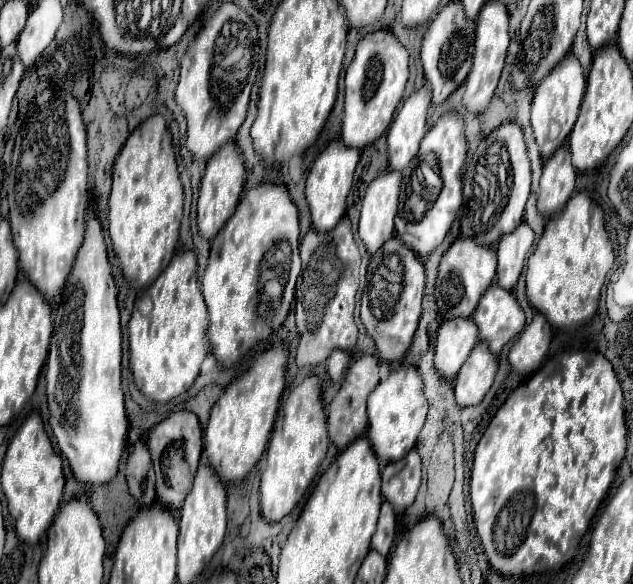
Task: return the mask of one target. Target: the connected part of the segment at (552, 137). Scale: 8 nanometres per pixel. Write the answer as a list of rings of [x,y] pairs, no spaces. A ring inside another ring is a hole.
[[[566,56],[536,88],[532,100],[532,128],[544,160],[550,158],[550,154],[554,154],[554,150],[558,150],[558,146],[562,146],[568,140],[568,134],[572,132],[574,122],[578,118],[584,88],[586,76],[578,58],[574,56]]]

